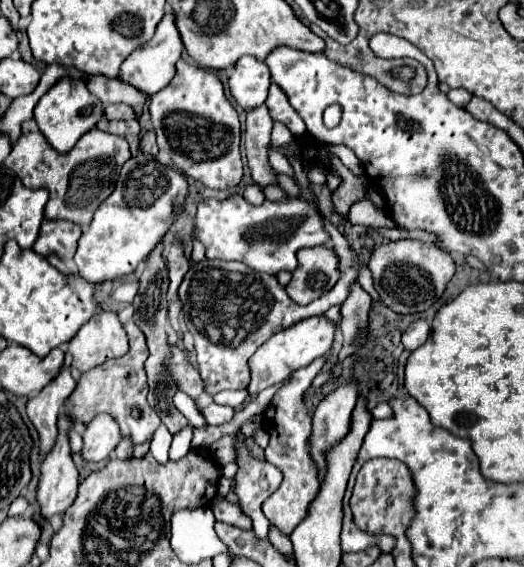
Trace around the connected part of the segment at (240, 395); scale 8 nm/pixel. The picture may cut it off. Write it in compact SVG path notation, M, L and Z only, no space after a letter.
M243 389L243 391L223 391L223 393L217 393L213 399L219 405L227 405L227 407L239 409L247 401L247 397L249 397L249 393Z

